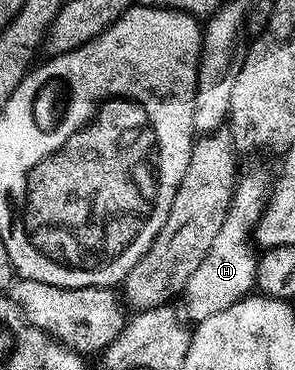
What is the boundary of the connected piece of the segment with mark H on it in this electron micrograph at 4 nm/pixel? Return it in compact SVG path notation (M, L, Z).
M263 172L238 174L237 188L233 191L227 217L223 217L223 226L219 229L215 242L211 244L211 253L207 253L207 257L203 257L203 262L199 264L199 269L191 273L191 281L187 281L183 292L183 300L189 305L193 320L200 321L215 313L223 313L223 309L231 309L231 305L246 298L254 290L259 260L259 251L253 248L255 232L269 206L270 196L271 180Z

